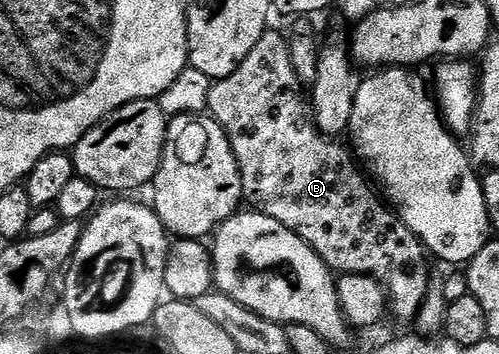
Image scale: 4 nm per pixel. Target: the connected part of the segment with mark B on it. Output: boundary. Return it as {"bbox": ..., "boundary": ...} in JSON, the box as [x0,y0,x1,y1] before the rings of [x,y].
{"bbox":[207,29,433,324],"boundary":[[[268,29],[261,37],[261,41],[257,41],[257,45],[253,45],[253,53],[249,53],[249,57],[245,57],[245,61],[241,61],[241,65],[229,77],[217,79],[212,82],[209,101],[207,102],[207,111],[210,118],[214,119],[217,125],[221,125],[221,129],[225,133],[225,137],[229,137],[229,145],[233,149],[233,157],[237,157],[237,165],[241,173],[241,181],[243,182],[244,200],[258,214],[265,217],[273,217],[273,221],[281,221],[281,225],[285,225],[285,229],[289,229],[293,233],[297,233],[297,237],[301,237],[301,241],[305,241],[315,250],[317,257],[321,257],[321,261],[330,264],[334,259],[347,259],[341,268],[342,274],[345,275],[367,275],[370,279],[376,279],[384,289],[389,304],[390,314],[395,314],[403,323],[410,324],[419,315],[421,305],[427,296],[427,290],[432,287],[433,279],[431,279],[431,271],[427,268],[427,263],[423,258],[428,258],[429,252],[424,243],[417,238],[399,219],[396,212],[377,194],[376,188],[365,178],[364,172],[361,170],[360,164],[354,154],[348,148],[343,148],[342,142],[336,141],[334,138],[322,135],[315,124],[315,116],[311,110],[308,96],[305,94],[305,88],[300,83],[297,73],[293,69],[293,61],[289,57],[289,43],[286,38],[275,32],[275,29]]]}

